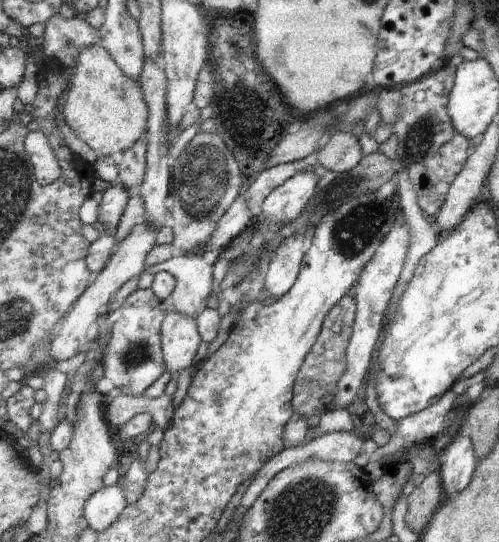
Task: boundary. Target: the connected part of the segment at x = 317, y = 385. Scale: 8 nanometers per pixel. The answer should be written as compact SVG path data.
M351 294L344 295L325 314L321 331L317 334L317 339L309 348L307 355L303 358L303 363L296 373L293 382L291 407L304 416L312 424L317 415L327 410L330 404L332 393L344 370L344 351L350 338L350 329L354 322L354 300Z

